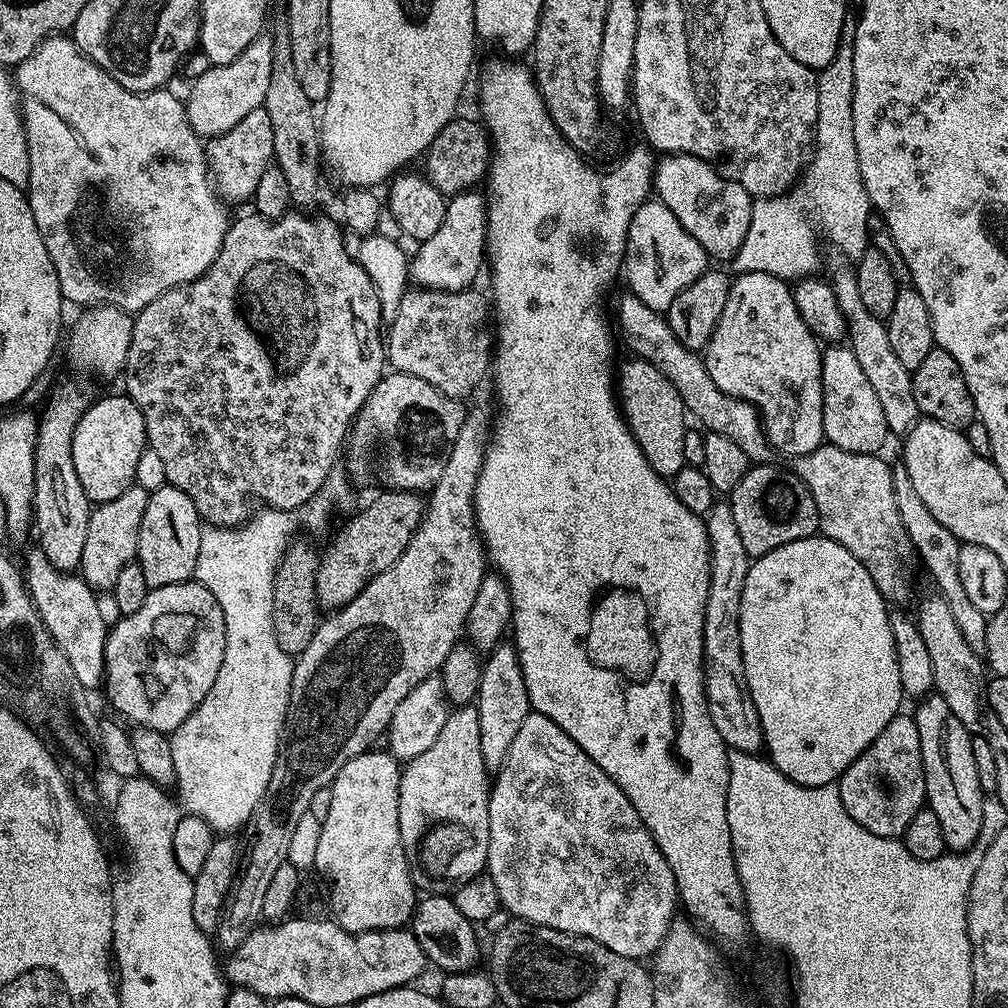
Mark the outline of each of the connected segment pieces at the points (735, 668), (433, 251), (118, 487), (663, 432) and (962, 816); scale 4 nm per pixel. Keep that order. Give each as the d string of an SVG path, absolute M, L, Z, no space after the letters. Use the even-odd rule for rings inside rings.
M714 503L706 515L706 527L710 582L702 626L702 646L704 693L708 699L708 713L714 726L718 726L718 734L722 734L724 743L731 751L756 754L762 748L760 719L748 693L740 637L740 603L748 577L750 557L746 554L746 546L742 546L742 538L738 538L738 525L734 522L731 503Z
M467 190L451 197L446 203L442 226L428 240L419 245L416 257L410 260L410 276L421 288L443 292L463 292L471 289L480 272L480 263L486 260L488 235L488 205L476 190Z
M127 394L119 395L104 396L97 404L89 403L74 430L74 470L78 470L78 482L82 482L82 490L86 490L93 505L118 498L122 490L134 483L138 458L142 458L148 439L142 410Z
M628 358L620 372L618 368L618 396L628 429L632 431L650 466L662 477L674 477L685 467L683 436L686 431L686 409L678 390L674 390L672 383L653 364L639 358Z
M929 694L919 701L914 711L918 738L922 742L924 794L942 826L944 843L953 853L960 854L975 844L982 830L982 804L986 793L978 782L978 766L974 766L972 736L954 718L954 710L946 706L946 698Z

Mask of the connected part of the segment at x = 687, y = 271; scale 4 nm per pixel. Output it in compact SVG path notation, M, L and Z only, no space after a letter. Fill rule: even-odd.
M649 198L632 215L628 227L628 241L624 247L622 276L628 279L627 291L642 298L650 310L667 313L670 302L690 286L702 273L709 271L708 251L670 214L659 199Z

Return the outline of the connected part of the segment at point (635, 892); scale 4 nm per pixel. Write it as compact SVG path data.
M529 711L528 717L522 722L522 727L518 729L514 743L510 746L510 751L506 753L506 762L495 773L491 781L488 809L490 810L490 846L488 847L486 875L494 878L494 886L498 886L501 909L505 913L508 911L509 917L528 920L531 924L553 928L559 932L569 932L575 936L594 938L594 942L602 942L602 946L614 950L614 954L633 958L651 957L660 947L669 928L673 927L674 917L678 912L676 879L662 850L658 850L642 818L638 818L638 810L634 810L630 798L622 794L620 787L604 773L602 766L594 763L557 724L550 722L550 718L546 718L541 712Z

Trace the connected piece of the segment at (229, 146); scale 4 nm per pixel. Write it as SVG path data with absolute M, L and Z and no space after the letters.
M263 106L250 110L250 114L246 114L238 126L230 126L226 134L211 137L204 144L204 155L208 157L208 171L214 181L215 191L225 201L251 201L254 190L258 190L262 173L273 163L274 154L273 127Z

